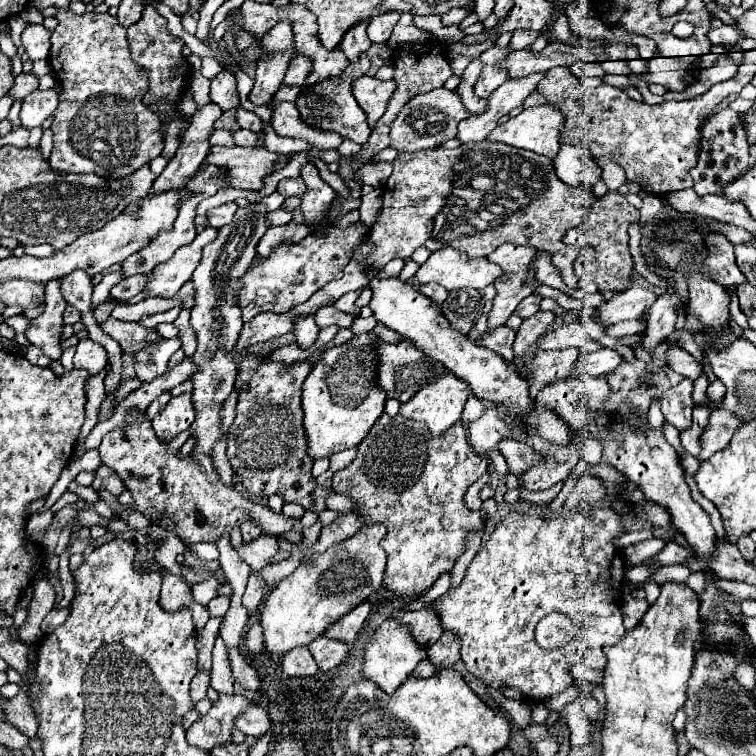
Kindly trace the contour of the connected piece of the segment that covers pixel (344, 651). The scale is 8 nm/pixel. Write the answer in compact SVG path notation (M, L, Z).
M322 635L320 639L314 639L308 645L308 649L322 671L330 671L330 669L338 667L348 657L348 643L330 639L326 635Z

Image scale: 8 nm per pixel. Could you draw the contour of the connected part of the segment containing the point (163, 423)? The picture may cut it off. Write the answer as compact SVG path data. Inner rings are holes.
M184 393L180 397L172 397L166 409L152 419L152 429L158 439L172 439L178 433L186 431L194 423L192 415L192 401L190 393Z

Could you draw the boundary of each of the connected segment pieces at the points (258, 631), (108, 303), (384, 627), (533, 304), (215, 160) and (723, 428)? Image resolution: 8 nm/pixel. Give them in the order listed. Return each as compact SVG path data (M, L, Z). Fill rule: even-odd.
M252 623L246 635L246 647L250 649L250 653L262 653L264 651L264 643L262 643L262 627L258 623Z
M106 299L104 303L100 303L96 309L94 309L94 317L96 317L96 321L98 323L102 323L108 315L110 315L110 311L116 307L116 301L114 299Z
M388 617L372 635L364 649L364 677L372 679L382 691L392 693L398 685L402 685L408 675L416 669L416 665L426 659L426 651L412 637L412 629L406 623L400 623L396 617Z
M528 295L526 299L522 299L516 307L516 315L522 317L522 319L528 319L532 317L536 311L538 311L538 303L540 303L540 297L538 295Z
M212 147L208 163L226 167L232 175L232 187L254 189L264 187L264 177L276 173L276 163L282 155L266 147Z
M718 407L712 415L708 425L704 427L704 435L700 437L700 455L698 461L708 459L710 455L714 455L716 451L728 447L736 427L740 427L740 419L736 419L730 411Z

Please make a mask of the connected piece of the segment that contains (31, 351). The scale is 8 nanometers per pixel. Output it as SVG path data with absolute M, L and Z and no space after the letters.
M28 345L24 357L26 357L32 365L44 365L44 367L50 365L50 359L48 359L48 357L42 353L42 349L36 347L36 345Z

